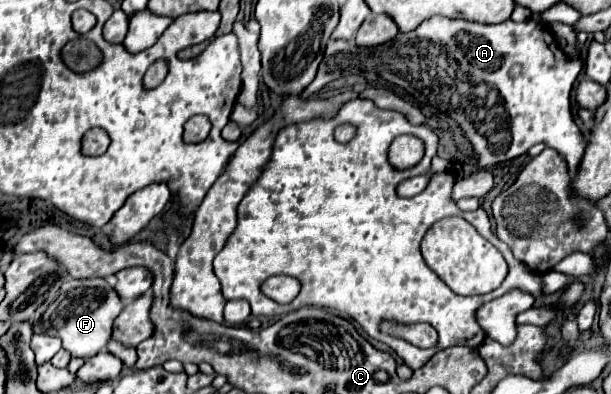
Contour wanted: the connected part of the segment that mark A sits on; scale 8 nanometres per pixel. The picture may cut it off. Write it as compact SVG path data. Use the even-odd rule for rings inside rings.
M433 16L419 24L413 32L399 34L395 40L385 42L377 48L357 48L351 40L331 40L327 44L325 56L319 64L317 76L307 88L307 92L301 92L301 98L313 96L317 90L321 90L327 82L337 80L341 76L359 74L367 80L385 80L395 86L401 86L411 96L415 96L421 104L439 108L449 118L453 118L467 142L473 148L473 158L479 168L493 168L497 164L505 164L513 158L519 158L527 154L527 150L533 144L545 142L547 146L555 148L569 164L571 176L577 172L577 166L581 162L585 140L573 122L571 116L571 88L581 72L583 62L571 60L565 56L565 52L559 48L555 36L551 34L549 26L525 20L521 24L505 20L501 24L475 24L465 20L449 20L443 16ZM513 66L521 66L521 74L511 78L509 70Z

